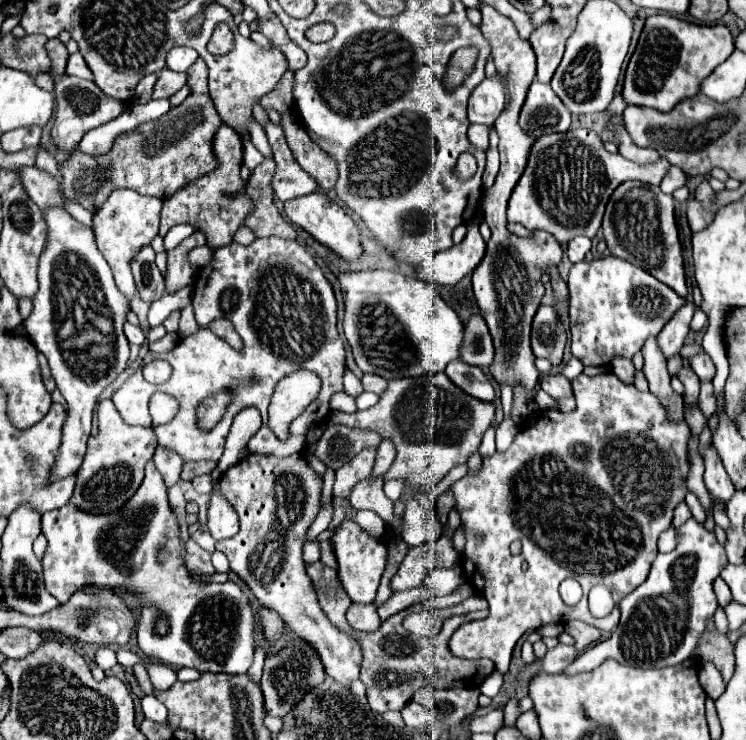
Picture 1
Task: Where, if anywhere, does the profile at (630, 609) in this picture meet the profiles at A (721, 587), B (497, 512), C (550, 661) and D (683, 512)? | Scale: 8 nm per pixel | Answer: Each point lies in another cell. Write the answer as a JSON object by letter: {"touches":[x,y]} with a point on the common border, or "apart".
{"A":{"touches":[715,592]},"B":{"touches":[632,591]},"C":{"touches":[571,662]},"D":{"touches":[683,522]}}

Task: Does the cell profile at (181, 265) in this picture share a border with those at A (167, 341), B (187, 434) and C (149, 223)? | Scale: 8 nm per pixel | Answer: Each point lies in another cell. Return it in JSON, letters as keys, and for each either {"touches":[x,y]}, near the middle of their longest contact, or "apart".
{"A":"apart","B":{"touches":[194,277]},"C":"apart"}

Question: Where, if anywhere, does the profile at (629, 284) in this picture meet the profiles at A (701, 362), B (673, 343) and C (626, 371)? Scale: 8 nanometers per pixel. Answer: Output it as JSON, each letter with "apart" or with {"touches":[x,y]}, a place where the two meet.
{"A":"apart","B":{"touches":[670,319]},"C":{"touches":[619,356]}}

